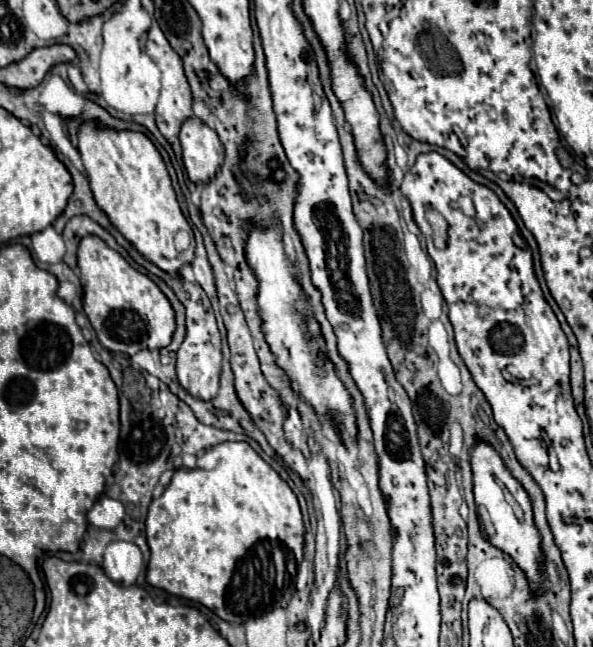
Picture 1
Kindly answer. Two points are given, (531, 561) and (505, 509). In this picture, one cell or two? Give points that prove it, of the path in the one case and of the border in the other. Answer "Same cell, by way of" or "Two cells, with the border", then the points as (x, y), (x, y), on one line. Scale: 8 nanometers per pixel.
Same cell, by way of (516, 535)

